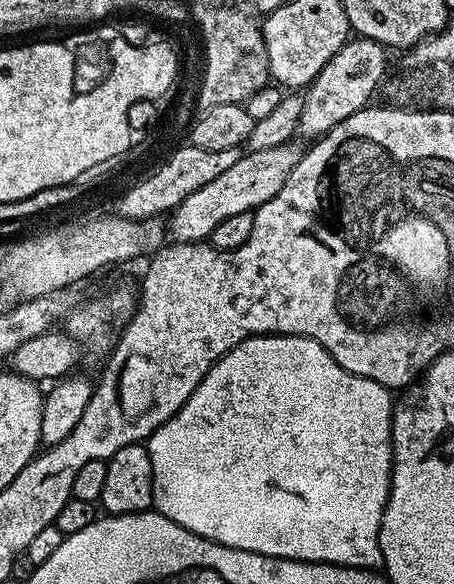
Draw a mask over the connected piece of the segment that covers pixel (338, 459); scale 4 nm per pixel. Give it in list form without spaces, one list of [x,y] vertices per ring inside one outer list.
[[[252,335],[238,343],[224,357],[217,359],[212,369],[208,369],[204,381],[196,385],[186,404],[150,434],[148,446],[152,457],[154,507],[164,517],[168,517],[168,521],[176,521],[176,525],[232,549],[244,549],[248,553],[295,559],[305,563],[381,568],[382,554],[378,534],[390,496],[390,478],[394,464],[392,417],[395,400],[392,395],[390,399],[390,395],[391,392],[376,380],[348,373],[348,369],[340,366],[314,339],[303,335]]]

